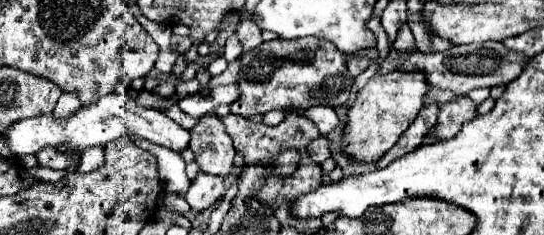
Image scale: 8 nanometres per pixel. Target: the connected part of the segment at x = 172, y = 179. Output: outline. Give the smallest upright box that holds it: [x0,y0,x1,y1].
[133,138,191,194]

